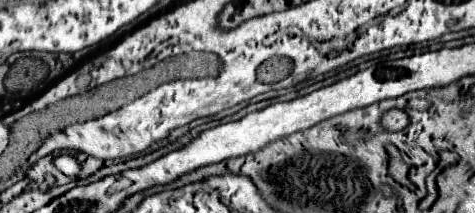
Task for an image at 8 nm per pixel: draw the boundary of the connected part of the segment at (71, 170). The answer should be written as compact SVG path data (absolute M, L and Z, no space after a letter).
M71 153L57 155L57 157L53 159L53 165L55 165L63 175L67 175L67 177L71 177L71 179L81 173L81 163L79 163L79 159L77 159L75 155L71 155Z

